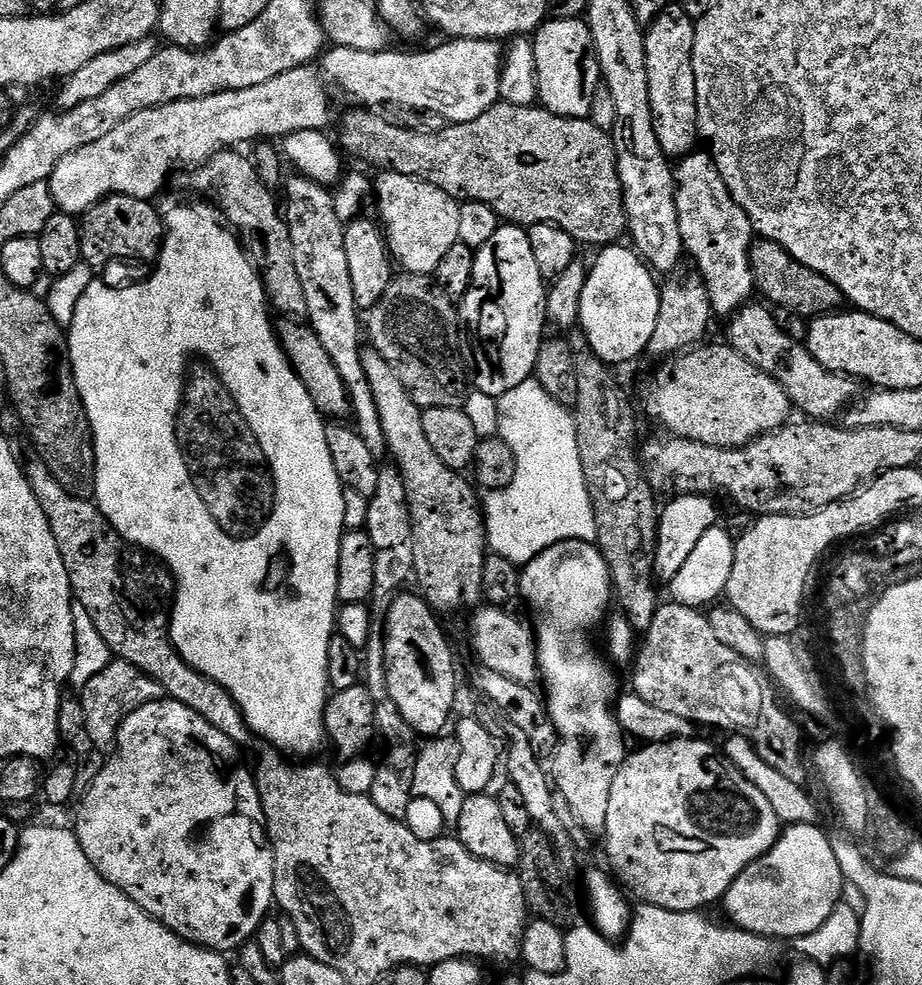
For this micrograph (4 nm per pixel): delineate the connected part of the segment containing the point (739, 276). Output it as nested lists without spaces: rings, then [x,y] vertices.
[[[697,150],[690,156],[683,157],[675,165],[676,174],[676,205],[678,206],[678,226],[682,230],[682,242],[685,253],[696,263],[695,271],[704,280],[706,290],[710,294],[713,313],[717,317],[731,317],[740,312],[752,299],[757,291],[755,274],[752,272],[752,245],[754,229],[750,218],[734,202],[718,166],[713,162],[707,151]]]

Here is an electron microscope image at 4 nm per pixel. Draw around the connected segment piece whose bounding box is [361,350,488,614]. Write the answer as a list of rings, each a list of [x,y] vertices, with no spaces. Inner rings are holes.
[[[368,350],[363,353],[361,360],[366,378],[369,379],[370,390],[373,391],[374,404],[377,406],[378,416],[381,418],[382,430],[385,431],[388,451],[395,467],[400,469],[400,476],[404,479],[406,486],[406,496],[414,530],[415,583],[420,583],[421,589],[419,588],[419,591],[437,613],[460,612],[463,608],[472,607],[475,609],[484,600],[482,570],[488,548],[488,534],[484,530],[481,497],[479,495],[476,497],[477,489],[473,487],[470,480],[470,485],[468,485],[468,480],[464,477],[467,475],[446,466],[446,462],[442,462],[442,458],[438,458],[438,454],[434,454],[434,446],[430,446],[430,441],[426,438],[426,430],[422,430],[424,413],[416,405],[414,398],[410,398],[410,394],[404,389],[398,374],[394,374],[394,370],[386,362],[386,358],[379,356],[375,350]]]

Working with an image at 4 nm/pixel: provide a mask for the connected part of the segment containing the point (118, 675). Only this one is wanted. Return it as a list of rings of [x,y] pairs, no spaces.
[[[113,659],[112,663],[106,666],[106,670],[102,670],[102,674],[94,674],[94,678],[86,682],[78,699],[85,710],[87,733],[97,749],[104,750],[107,744],[109,747],[115,741],[118,730],[127,716],[150,702],[165,699],[165,696],[164,687],[154,682],[154,678],[142,674],[138,666],[130,666],[130,662],[125,660]]]

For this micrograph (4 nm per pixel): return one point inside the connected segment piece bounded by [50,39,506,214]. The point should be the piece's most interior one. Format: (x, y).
(459, 81)

